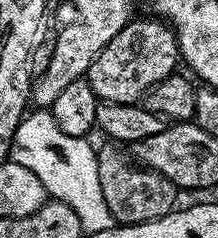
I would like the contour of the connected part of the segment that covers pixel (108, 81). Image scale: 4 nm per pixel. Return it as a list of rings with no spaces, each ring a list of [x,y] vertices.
[[[142,17],[139,21],[131,19],[92,59],[85,79],[99,101],[139,104],[147,91],[171,77],[179,68],[178,40],[173,29],[165,21],[150,17]]]

